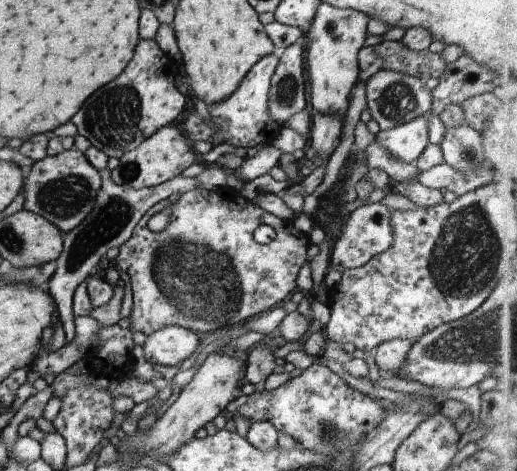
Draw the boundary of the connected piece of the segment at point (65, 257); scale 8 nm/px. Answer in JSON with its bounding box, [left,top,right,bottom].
[46,168,200,344]

